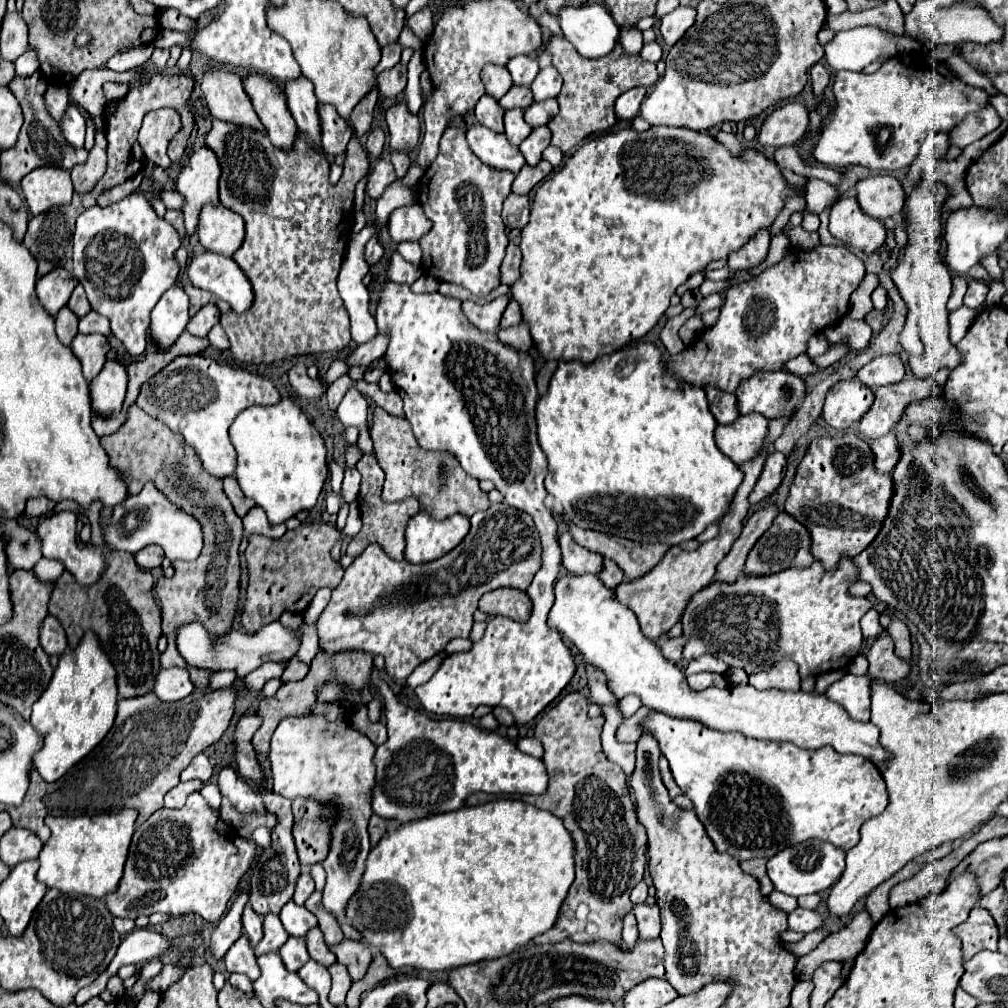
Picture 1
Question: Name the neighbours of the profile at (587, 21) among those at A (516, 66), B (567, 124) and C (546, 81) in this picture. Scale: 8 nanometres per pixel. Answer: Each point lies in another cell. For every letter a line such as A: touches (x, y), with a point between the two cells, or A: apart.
A: apart
B: touches (583, 55)
C: apart

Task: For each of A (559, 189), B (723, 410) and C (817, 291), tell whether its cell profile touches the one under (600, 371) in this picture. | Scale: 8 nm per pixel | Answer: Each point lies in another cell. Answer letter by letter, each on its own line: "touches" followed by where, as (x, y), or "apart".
A: touches (600, 356)
B: touches (712, 413)
C: touches (679, 379)

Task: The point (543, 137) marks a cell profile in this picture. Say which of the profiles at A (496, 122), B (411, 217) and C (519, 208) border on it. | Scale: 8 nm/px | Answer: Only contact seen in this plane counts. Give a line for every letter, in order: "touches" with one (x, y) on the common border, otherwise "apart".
A: apart
B: apart
C: apart

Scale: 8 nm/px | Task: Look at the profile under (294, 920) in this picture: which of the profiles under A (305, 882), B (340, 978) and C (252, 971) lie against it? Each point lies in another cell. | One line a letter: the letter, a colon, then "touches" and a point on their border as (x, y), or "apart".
A: touches (296, 903)
B: apart
C: apart

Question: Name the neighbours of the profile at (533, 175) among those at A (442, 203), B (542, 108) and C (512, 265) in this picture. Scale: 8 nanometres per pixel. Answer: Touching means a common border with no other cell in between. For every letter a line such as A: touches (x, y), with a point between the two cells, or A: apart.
A: touches (512, 183)
B: apart
C: apart

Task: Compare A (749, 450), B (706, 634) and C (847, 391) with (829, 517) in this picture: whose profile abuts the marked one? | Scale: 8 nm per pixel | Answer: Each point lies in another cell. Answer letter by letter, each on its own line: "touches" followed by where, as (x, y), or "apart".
A: apart
B: touches (837, 565)
C: touches (842, 431)

